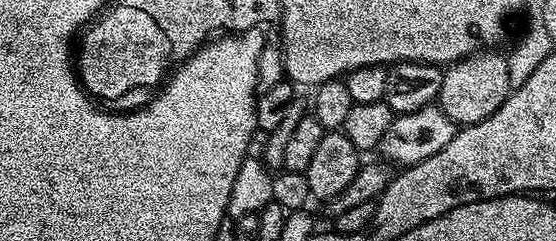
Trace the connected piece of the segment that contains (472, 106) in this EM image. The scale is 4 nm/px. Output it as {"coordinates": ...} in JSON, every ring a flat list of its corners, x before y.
{"coordinates":[[475,52,468,58,459,59,444,72,438,106,456,125,470,126,486,120,507,100,514,87,513,70,505,54]]}

